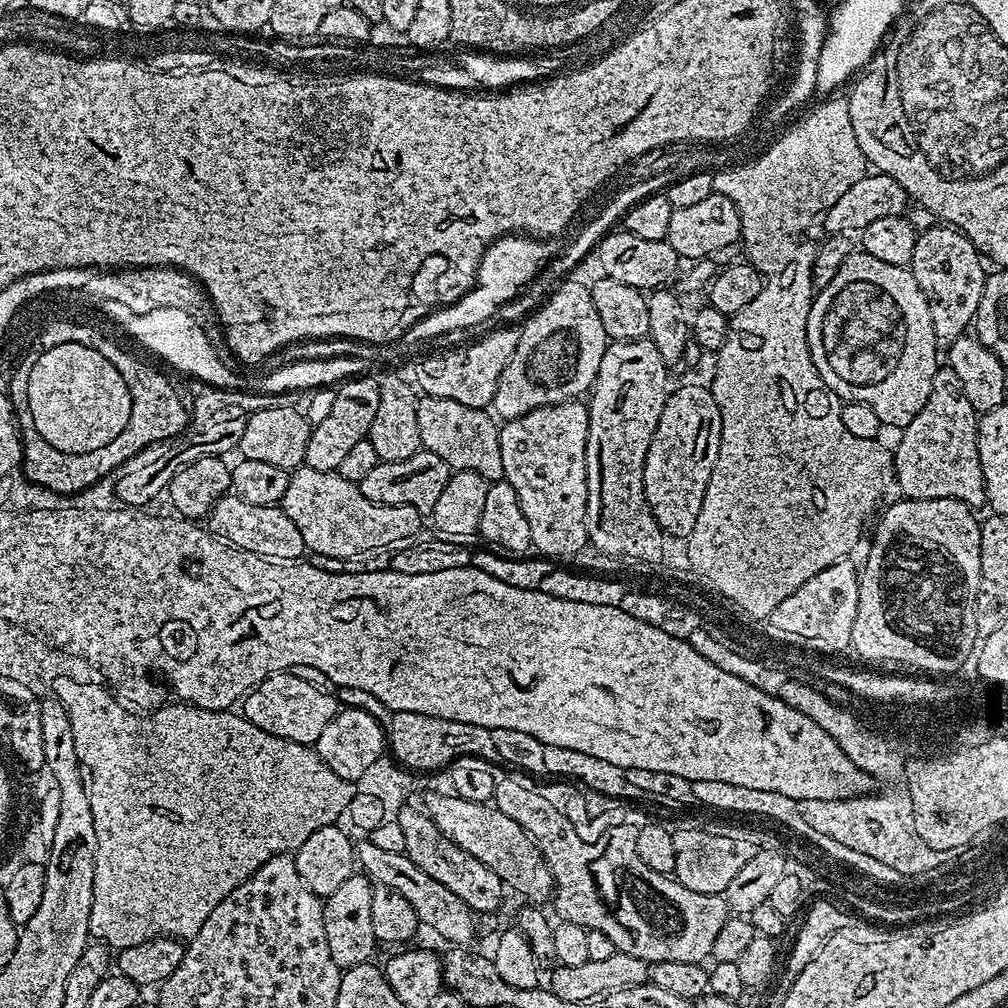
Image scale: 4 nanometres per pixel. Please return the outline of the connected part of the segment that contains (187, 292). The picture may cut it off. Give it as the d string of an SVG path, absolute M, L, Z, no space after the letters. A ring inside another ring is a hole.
M161 266L158 268L126 268L120 271L102 270L101 277L88 281L88 293L101 297L105 302L116 302L115 307L126 307L134 314L149 314L152 310L175 309L182 310L206 334L206 338L218 350L225 347L224 329L220 327L220 317L212 299L204 290L203 284L194 276L176 266Z

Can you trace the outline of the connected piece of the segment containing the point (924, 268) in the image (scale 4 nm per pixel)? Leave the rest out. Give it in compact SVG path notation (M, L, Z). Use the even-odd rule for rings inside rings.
M935 226L917 235L910 271L930 306L937 345L953 344L973 327L986 279L983 263L982 254L967 236L951 226Z

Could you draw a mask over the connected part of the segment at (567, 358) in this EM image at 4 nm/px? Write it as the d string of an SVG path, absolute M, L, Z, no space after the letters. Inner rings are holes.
M571 278L563 283L523 321L518 346L514 346L514 354L498 378L498 390L494 390L490 405L501 421L583 397L596 382L602 354L606 354L610 341L602 330L598 310L594 310L591 287Z

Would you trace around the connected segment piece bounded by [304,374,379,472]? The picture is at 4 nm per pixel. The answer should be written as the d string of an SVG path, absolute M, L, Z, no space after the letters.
M361 374L355 378L349 378L335 389L336 397L330 414L313 427L310 442L306 442L304 464L307 467L323 472L337 471L342 458L369 435L371 423L374 422L378 411L379 379L375 375L373 377L368 375Z

